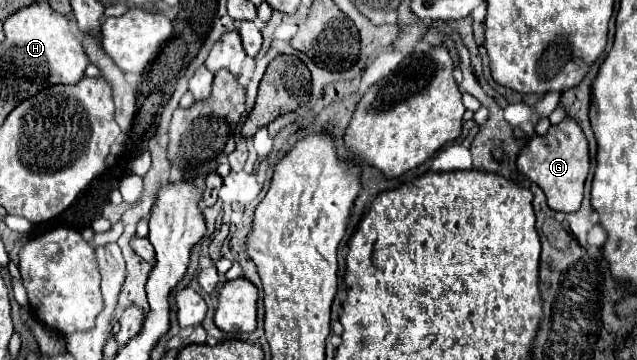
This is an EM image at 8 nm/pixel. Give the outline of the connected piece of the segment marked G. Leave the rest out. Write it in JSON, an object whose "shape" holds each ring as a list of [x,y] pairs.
{"shape":[[[566,117],[558,125],[552,125],[546,135],[532,135],[526,147],[520,151],[516,165],[528,179],[540,185],[540,189],[548,199],[550,209],[564,213],[572,213],[580,209],[584,181],[590,171],[590,153],[588,153],[586,135],[576,123],[576,119]]]}

